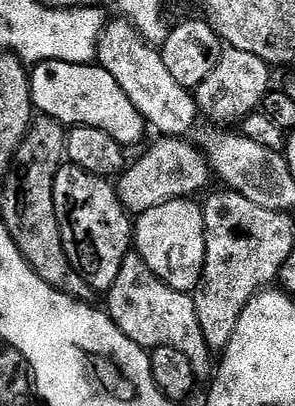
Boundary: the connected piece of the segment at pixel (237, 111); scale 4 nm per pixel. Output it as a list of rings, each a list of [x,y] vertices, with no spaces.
[[[226,47],[220,61],[216,61],[216,69],[204,77],[204,81],[196,88],[199,112],[210,119],[219,119],[222,123],[241,121],[262,106],[262,98],[270,91],[271,64],[264,62],[252,53],[244,53],[244,49]]]

